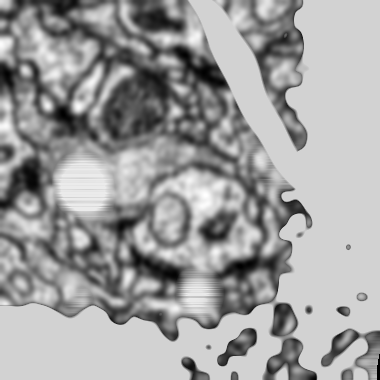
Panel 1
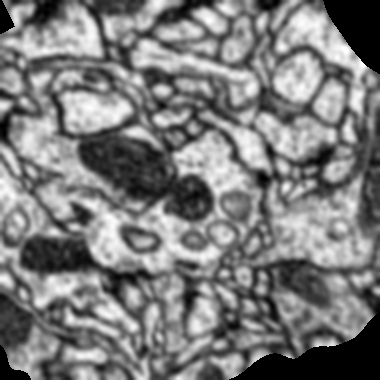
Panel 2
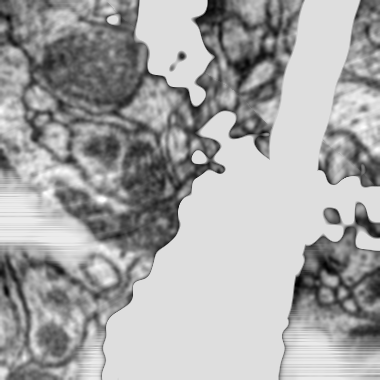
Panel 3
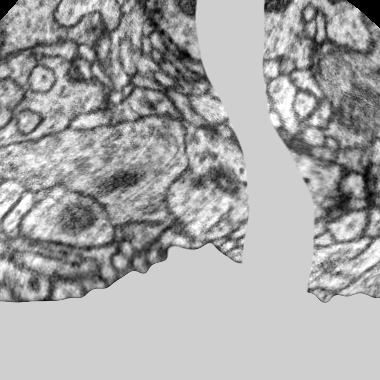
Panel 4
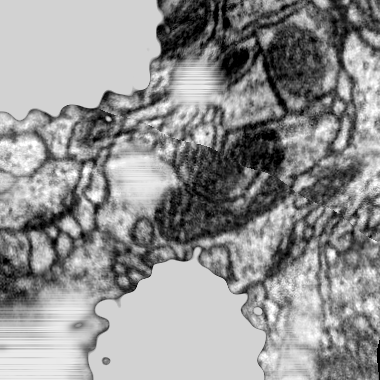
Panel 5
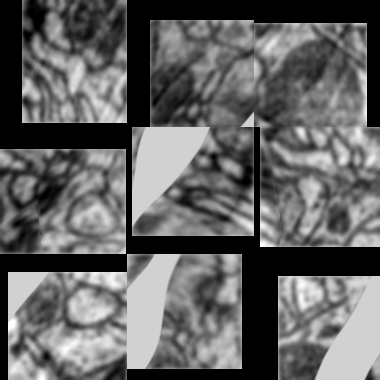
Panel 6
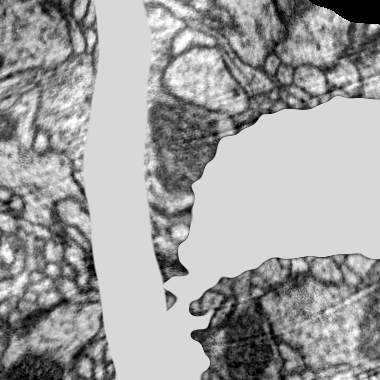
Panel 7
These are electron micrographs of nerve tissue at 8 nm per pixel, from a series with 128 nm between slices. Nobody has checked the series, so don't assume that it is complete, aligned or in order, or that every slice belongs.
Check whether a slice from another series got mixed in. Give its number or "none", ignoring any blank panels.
none

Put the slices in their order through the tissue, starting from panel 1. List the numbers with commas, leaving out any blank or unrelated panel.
1, 4, 7, 2, 5, 3, 6

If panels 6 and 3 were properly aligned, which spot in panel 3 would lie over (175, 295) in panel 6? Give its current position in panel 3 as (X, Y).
(242, 62)

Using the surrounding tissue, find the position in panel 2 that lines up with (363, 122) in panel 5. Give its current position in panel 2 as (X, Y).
(23, 213)

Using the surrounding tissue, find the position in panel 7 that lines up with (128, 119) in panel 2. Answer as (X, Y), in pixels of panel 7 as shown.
(219, 106)

